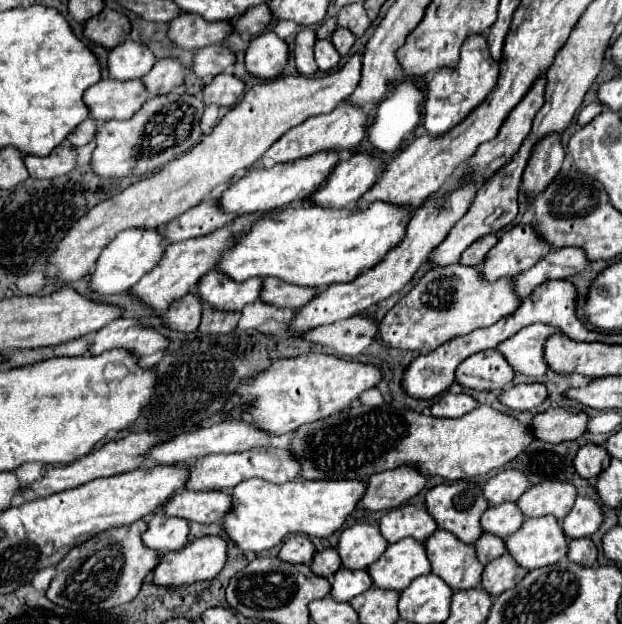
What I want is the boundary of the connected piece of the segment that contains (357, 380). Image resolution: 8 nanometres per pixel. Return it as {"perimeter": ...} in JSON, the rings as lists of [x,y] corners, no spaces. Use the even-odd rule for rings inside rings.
{"perimeter":[[[310,352],[274,362],[268,370],[254,376],[250,384],[242,384],[238,388],[238,394],[242,404],[252,402],[254,408],[250,414],[254,416],[258,428],[280,436],[298,430],[302,424],[316,422],[344,410],[354,400],[358,400],[362,392],[376,388],[380,380],[382,370],[374,364]]]}

